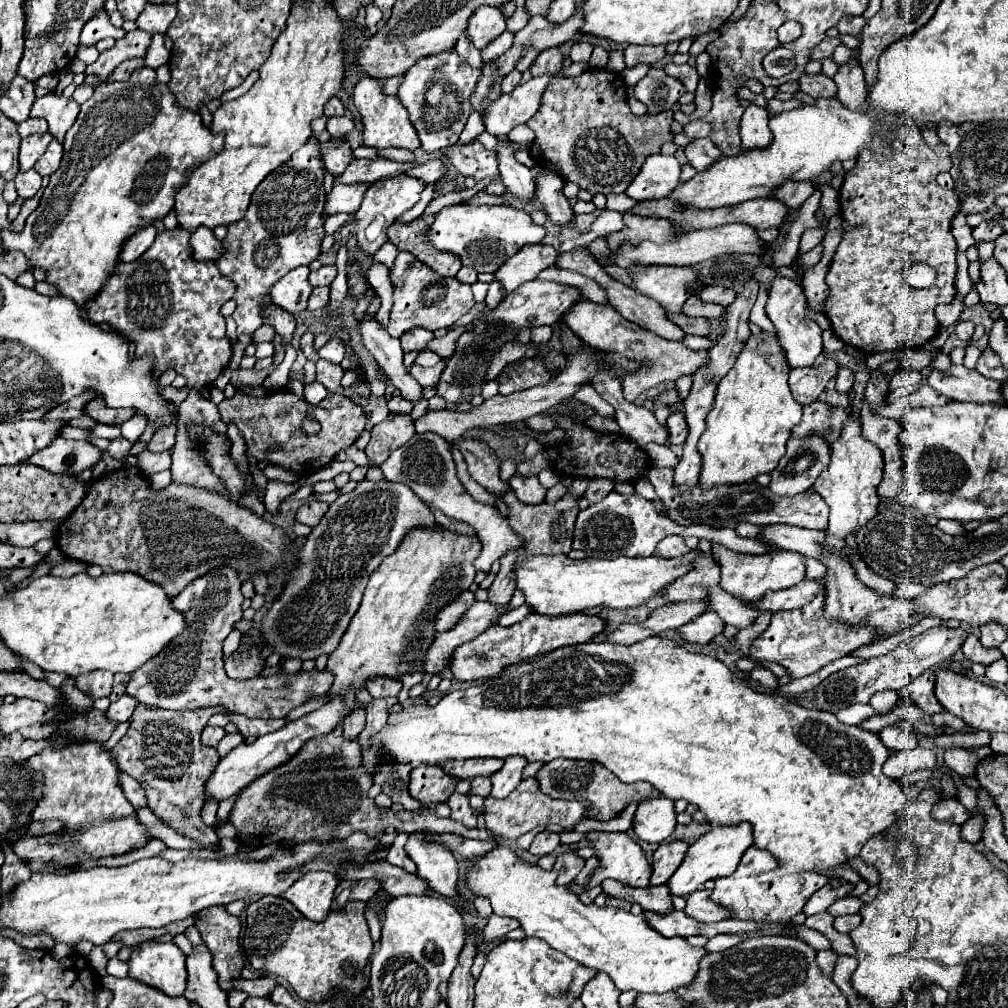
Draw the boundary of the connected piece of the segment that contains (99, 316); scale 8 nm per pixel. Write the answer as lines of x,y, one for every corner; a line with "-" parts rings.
183,228
163,230
157,234
153,246
135,262
119,262
111,272
109,280
101,286
101,290
87,300
83,306
85,318
93,324
109,322
121,336
133,340
137,344
137,354
155,354
157,366
153,370
156,380
169,368
177,370
177,374
187,378
187,386
193,388
189,398
179,406
183,412
183,420
195,420
197,424
207,424
215,428
215,432
227,432
227,424
209,424
207,420
221,420
217,406
205,400
199,394
199,388
211,384
229,364
231,360
231,340
225,336
225,318
221,316
221,306
233,298
235,284
229,278
223,278
215,262
199,262
193,258
193,250
189,244
189,232

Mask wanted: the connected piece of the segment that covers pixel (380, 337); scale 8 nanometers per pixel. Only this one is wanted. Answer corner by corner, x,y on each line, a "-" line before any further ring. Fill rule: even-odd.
367,314
357,324
363,344
371,352
371,356
377,360
377,364
385,370
385,374
391,378
395,388
401,392
401,398
409,400
411,404
417,404
423,396
423,386
415,380
411,380
407,368
403,366
403,350
399,348
399,340
391,338
389,332
377,324
375,318
369,318

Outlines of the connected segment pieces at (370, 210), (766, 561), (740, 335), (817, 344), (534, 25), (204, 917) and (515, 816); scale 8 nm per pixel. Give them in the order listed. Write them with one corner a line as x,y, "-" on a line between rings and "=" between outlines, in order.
399,174
391,180
379,180
375,184
369,186
361,208
355,212
355,218
351,222
347,222
341,228
341,234
355,234
357,236
357,246
361,248
361,252
365,252
367,256
373,256
385,242
387,242
387,228
409,208
413,208
419,202
419,194
423,192
425,184
421,180
415,180
407,174
=
719,542
713,544
713,554
717,564
721,566
721,586
725,592
739,596
745,602
755,602
759,600
765,592
771,590
781,590
781,588
791,588
805,580
805,564
803,564
803,554
791,552
791,550
775,550
769,554
753,556
753,554
739,554
731,552
=
749,278
749,282
743,286
743,290
737,294
735,302
725,306
725,336
719,338
719,342
709,350
711,364
715,364
715,372
719,372
719,380
731,370
735,364
739,352
747,344
751,330
749,330
749,312
757,300
759,282
755,278
=
775,276
769,288
769,300
765,306
765,312
769,316
769,320
775,324
777,328
777,336
779,336
779,344
785,350
787,362
791,368
805,368
805,366
813,366
815,358
821,354
823,342
821,342
821,326
809,318
807,314
807,298
803,294
801,284
797,284
791,278
785,276
=
579,8
573,14
573,20
567,20
565,24
559,24
559,26
547,22
545,16
531,16
527,26
515,34
515,44
513,44
511,52
507,52
507,56
503,56
503,64
499,64
499,72
503,72
503,76
507,76
515,68
517,58
529,46
543,52
551,46
565,44
567,40
571,40
575,36
581,20
583,20
583,8
=
209,908
207,912
199,912
197,930
213,954
213,968
219,976
219,986
229,994
233,990
233,980
241,978
245,966
245,959
239,955
241,922
225,908
=
533,778
521,780
521,784
511,792
511,796
507,796
507,800
495,800
491,796
485,798
485,826
487,830
491,830
495,836
503,840
517,840
521,834
527,834
529,830
537,826
547,826
547,824
559,824
559,826
565,826
567,830
573,830
573,826
583,818
587,818
583,802
551,800
549,796
543,796
539,792

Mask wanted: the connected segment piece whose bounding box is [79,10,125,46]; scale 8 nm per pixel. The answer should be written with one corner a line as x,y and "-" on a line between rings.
99,10
83,28
81,32
81,46
93,46
97,44
101,38
105,36
111,36
115,40
123,38
125,36
125,30
123,28
115,28
111,22
109,22
109,16
105,10

